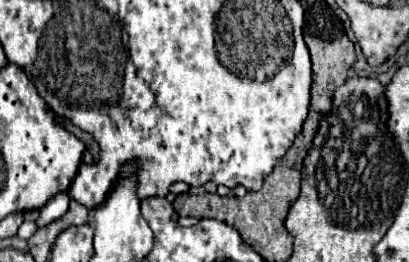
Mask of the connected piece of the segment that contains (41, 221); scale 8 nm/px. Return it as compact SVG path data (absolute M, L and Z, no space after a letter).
M66 192L56 194L56 196L40 210L40 218L36 220L36 224L38 224L38 226L46 226L48 222L54 222L54 220L60 218L62 214L66 214L68 202L70 202L70 198L68 198Z

